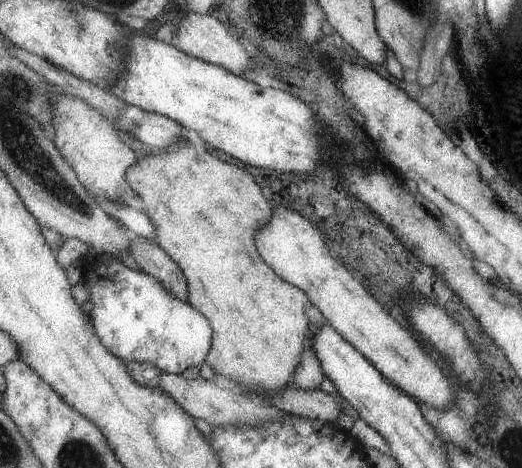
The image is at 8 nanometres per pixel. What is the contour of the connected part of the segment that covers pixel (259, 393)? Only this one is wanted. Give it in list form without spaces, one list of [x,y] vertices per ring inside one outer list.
[[[192,143],[188,145],[182,145],[182,147],[174,147],[170,151],[164,151],[162,155],[156,155],[156,157],[144,157],[144,159],[138,159],[138,163],[128,169],[128,183],[134,187],[134,191],[138,193],[138,197],[146,203],[148,207],[148,215],[152,217],[152,221],[156,223],[158,227],[158,239],[160,239],[160,245],[162,249],[166,249],[166,253],[170,253],[170,257],[184,269],[186,277],[188,277],[188,283],[190,283],[190,303],[194,309],[198,309],[212,325],[212,347],[210,347],[210,353],[206,357],[206,365],[212,369],[214,375],[220,375],[224,379],[230,379],[232,383],[236,383],[236,391],[238,395],[246,395],[246,397],[270,397],[270,395],[276,395],[276,393],[282,393],[286,391],[288,387],[292,387],[294,383],[294,373],[296,369],[300,367],[302,363],[302,355],[304,355],[304,343],[308,339],[308,317],[304,313],[304,307],[310,303],[308,295],[286,283],[280,275],[274,273],[272,267],[268,267],[268,263],[260,257],[258,249],[256,249],[256,233],[260,229],[264,229],[264,225],[268,225],[270,217],[272,217],[272,211],[270,211],[270,205],[266,203],[266,199],[262,197],[260,189],[256,187],[256,183],[252,181],[252,177],[242,171],[240,167],[234,167],[234,165],[228,165],[224,161],[218,161],[216,157],[212,159],[210,153],[202,153],[198,155],[192,147]]]

